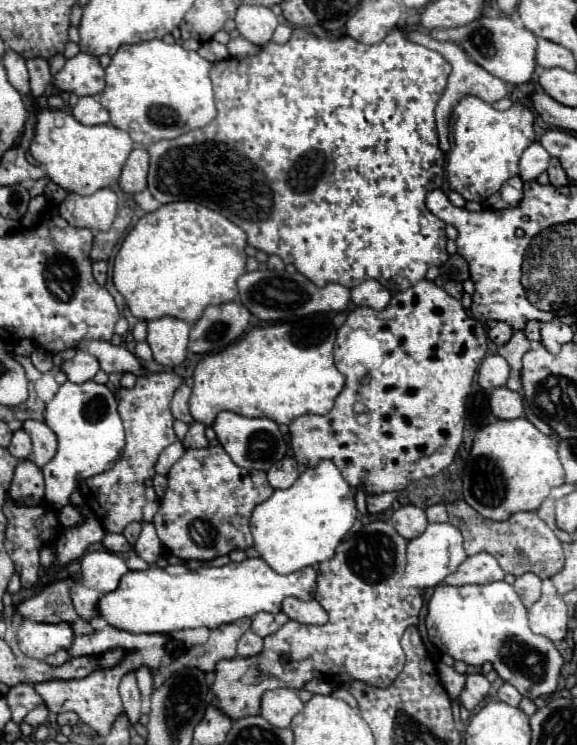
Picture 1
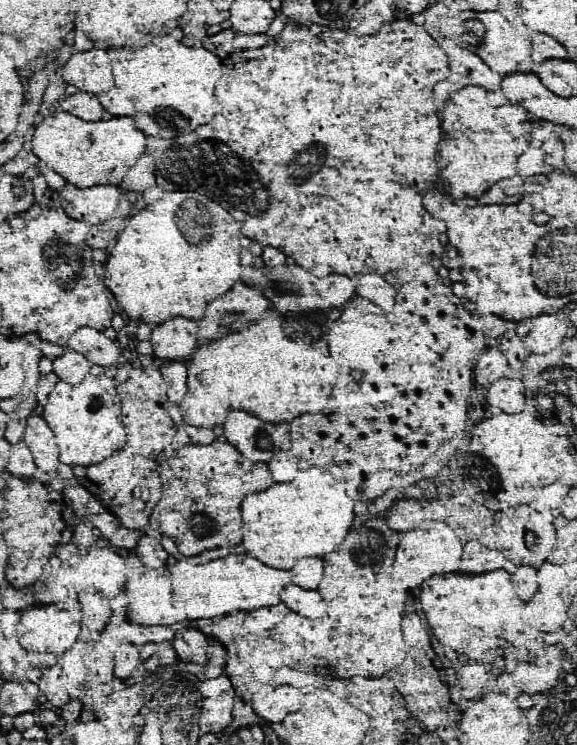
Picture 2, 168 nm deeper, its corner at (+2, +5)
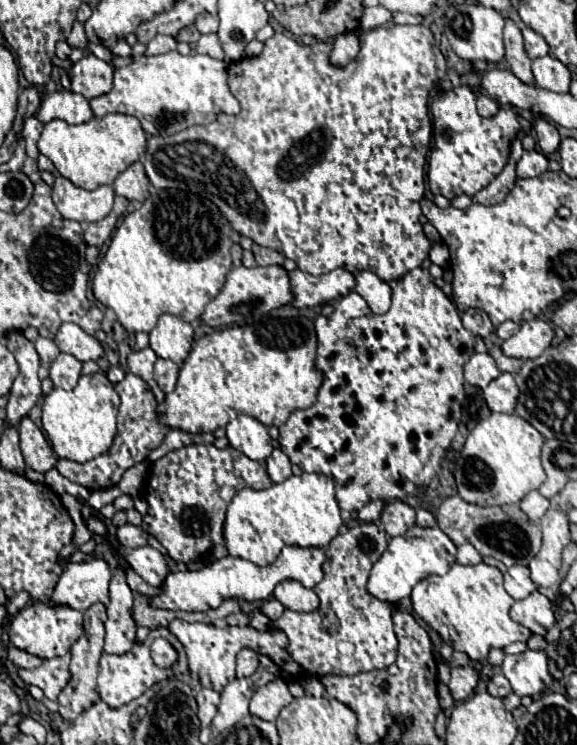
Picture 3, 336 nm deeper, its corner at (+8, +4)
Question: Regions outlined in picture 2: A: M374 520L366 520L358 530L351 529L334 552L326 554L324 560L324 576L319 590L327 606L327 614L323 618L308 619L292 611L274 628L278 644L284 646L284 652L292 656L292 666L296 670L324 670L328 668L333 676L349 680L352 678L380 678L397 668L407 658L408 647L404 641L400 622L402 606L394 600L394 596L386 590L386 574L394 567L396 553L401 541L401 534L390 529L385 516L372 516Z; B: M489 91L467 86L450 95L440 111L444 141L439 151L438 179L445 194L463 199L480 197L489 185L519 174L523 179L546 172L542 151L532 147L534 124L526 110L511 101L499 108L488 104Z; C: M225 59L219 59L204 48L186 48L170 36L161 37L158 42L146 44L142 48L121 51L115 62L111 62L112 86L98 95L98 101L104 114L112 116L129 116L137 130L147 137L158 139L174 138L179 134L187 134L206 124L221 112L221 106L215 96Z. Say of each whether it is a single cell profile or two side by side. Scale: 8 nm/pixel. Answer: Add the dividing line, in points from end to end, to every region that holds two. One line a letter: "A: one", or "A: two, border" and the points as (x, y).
A: one
B: two, border (531, 147), (518, 159), (517, 172)
C: one

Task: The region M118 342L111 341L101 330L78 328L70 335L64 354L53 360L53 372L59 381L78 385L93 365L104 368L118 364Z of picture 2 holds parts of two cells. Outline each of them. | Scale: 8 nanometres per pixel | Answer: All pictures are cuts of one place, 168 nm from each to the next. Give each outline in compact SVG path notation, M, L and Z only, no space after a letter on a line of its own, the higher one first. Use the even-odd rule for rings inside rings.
M90 327L75 330L70 335L67 349L84 354L92 365L104 368L118 364L118 353L121 354L118 342L111 341L101 330Z
M65 349L62 356L53 360L53 372L59 381L67 384L78 385L89 375L92 367L90 360L76 350Z

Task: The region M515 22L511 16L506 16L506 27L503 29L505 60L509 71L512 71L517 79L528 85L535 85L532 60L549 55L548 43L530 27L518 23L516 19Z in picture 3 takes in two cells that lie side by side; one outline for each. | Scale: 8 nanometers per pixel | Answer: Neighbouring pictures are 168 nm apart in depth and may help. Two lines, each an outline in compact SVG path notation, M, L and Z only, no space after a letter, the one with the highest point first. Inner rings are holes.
M506 16L506 27L503 29L503 42L505 46L505 60L509 71L514 73L517 79L528 85L535 85L532 74L532 60L526 55L520 23L512 21L511 16Z
M520 23L519 28L522 33L524 50L526 50L526 55L530 57L530 60L549 55L548 43L546 43L542 35L536 33L536 31L533 31L523 23Z

